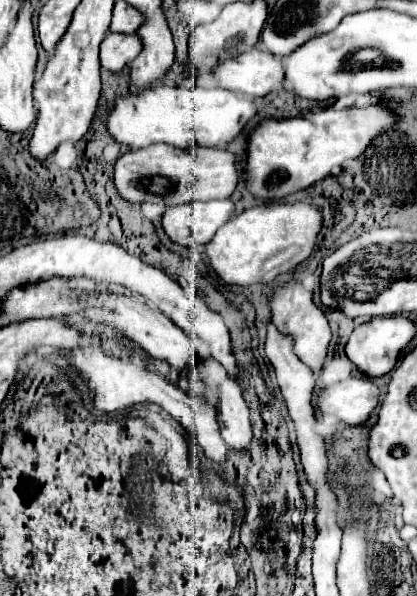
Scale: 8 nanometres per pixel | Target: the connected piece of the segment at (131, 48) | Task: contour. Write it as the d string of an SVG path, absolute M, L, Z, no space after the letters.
M110 33L100 43L100 65L108 71L120 71L140 51L140 39L136 35Z

